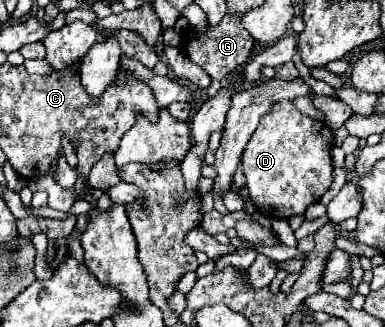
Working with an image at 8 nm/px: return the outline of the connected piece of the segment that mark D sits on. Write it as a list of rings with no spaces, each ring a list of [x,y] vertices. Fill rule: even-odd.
[[[281,101],[265,113],[243,151],[243,175],[247,179],[245,189],[249,191],[251,203],[265,217],[303,215],[311,203],[331,185],[331,147],[333,131],[303,113],[299,113],[291,101]]]

